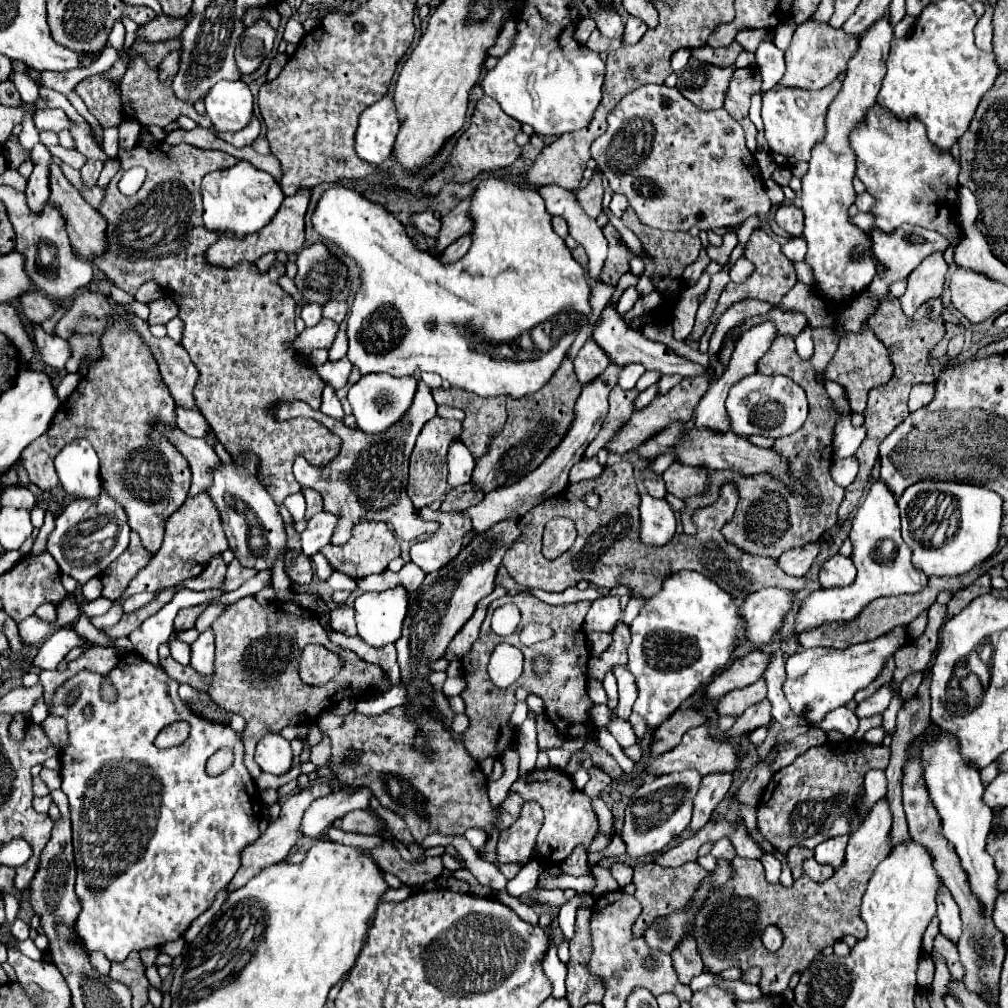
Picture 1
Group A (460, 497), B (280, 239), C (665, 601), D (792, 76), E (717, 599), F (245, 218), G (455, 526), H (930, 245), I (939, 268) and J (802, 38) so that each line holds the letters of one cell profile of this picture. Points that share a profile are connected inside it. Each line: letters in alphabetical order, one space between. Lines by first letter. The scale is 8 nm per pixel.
A
B
C E
D J
F
G
H
I

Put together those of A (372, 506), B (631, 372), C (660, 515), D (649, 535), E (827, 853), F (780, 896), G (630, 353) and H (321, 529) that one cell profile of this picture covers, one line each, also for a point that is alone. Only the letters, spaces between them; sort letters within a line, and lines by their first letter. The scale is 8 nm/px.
A
B
C D
E
F
G
H

